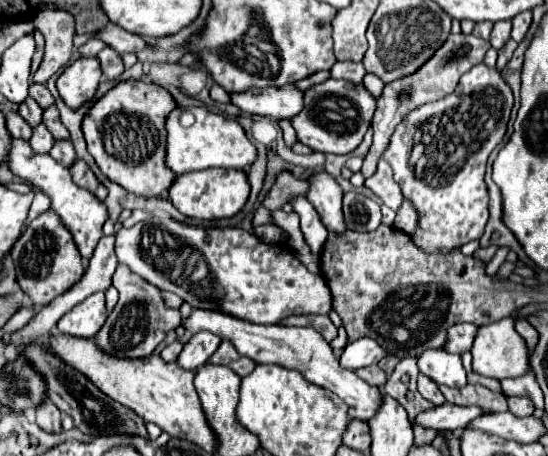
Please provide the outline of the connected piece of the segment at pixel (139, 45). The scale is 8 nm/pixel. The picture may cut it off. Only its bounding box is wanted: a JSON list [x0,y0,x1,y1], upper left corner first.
[98,23,148,53]

